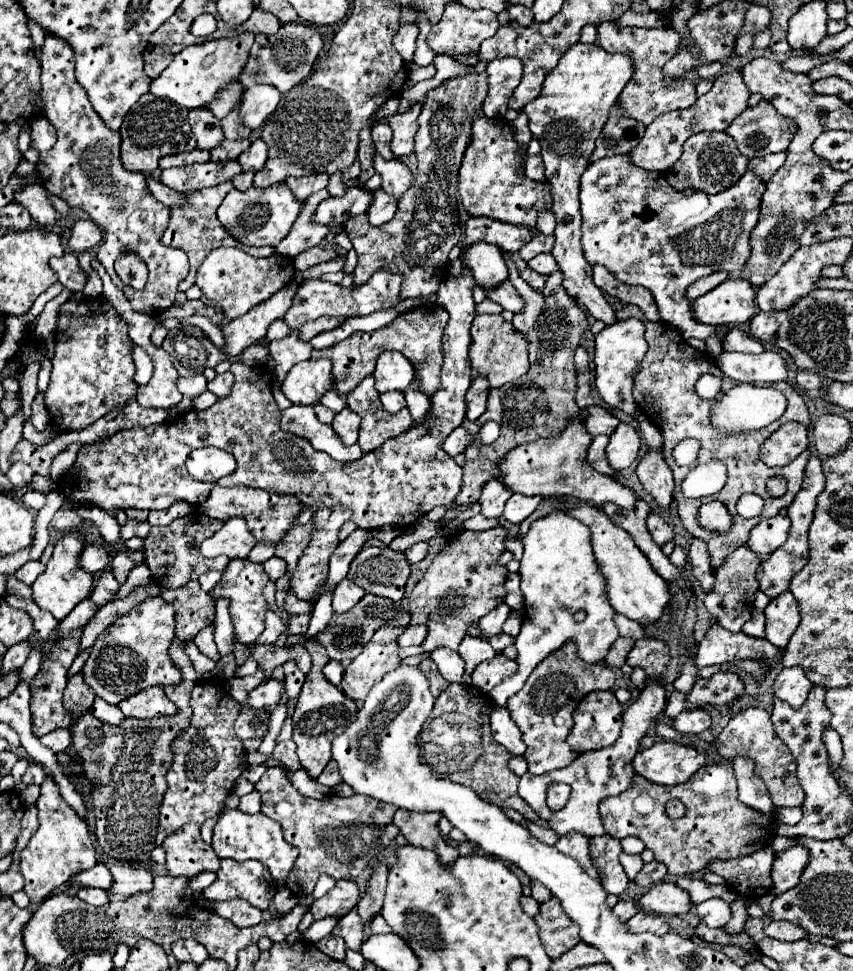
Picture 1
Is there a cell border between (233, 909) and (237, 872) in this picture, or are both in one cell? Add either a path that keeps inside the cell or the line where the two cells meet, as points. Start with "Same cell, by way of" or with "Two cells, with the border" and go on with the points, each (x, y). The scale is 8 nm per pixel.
Two cells, with the border (211, 901), (226, 901), (233, 900), (234, 898), (241, 898), (242, 900), (246, 900), (248, 904), (254, 906), (254, 908), (259, 908), (263, 911)

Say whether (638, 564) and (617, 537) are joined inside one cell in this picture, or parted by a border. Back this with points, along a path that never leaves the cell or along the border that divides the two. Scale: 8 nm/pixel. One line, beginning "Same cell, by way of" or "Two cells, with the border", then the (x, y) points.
Same cell, by way of (620, 555)

